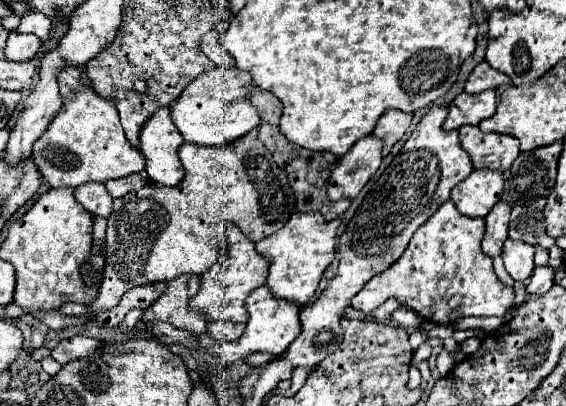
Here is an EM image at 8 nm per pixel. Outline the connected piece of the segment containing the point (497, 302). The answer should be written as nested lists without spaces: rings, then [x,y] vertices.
[[[452,200],[444,202],[444,206],[434,212],[426,224],[422,224],[404,254],[390,266],[390,270],[384,270],[384,274],[374,276],[366,286],[352,298],[352,308],[360,310],[362,314],[370,316],[372,310],[376,310],[382,302],[388,298],[396,298],[402,306],[412,308],[420,318],[434,322],[438,326],[450,326],[466,316],[498,316],[502,318],[514,304],[514,290],[504,286],[492,268],[492,260],[486,258],[480,250],[480,242],[484,236],[484,218],[468,218],[460,214]]]

